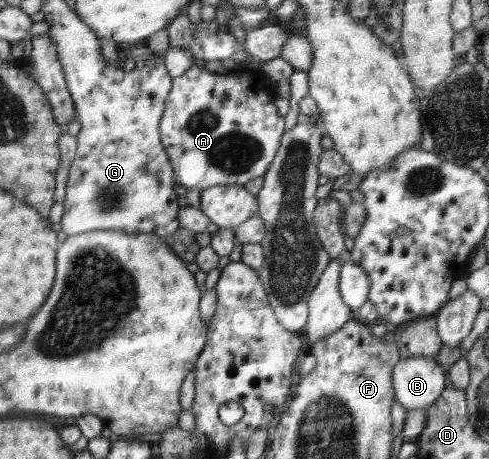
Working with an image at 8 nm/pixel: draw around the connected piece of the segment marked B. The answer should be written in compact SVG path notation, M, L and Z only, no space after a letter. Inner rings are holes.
M406 357L394 368L396 402L406 410L428 408L442 394L446 372L433 357Z

